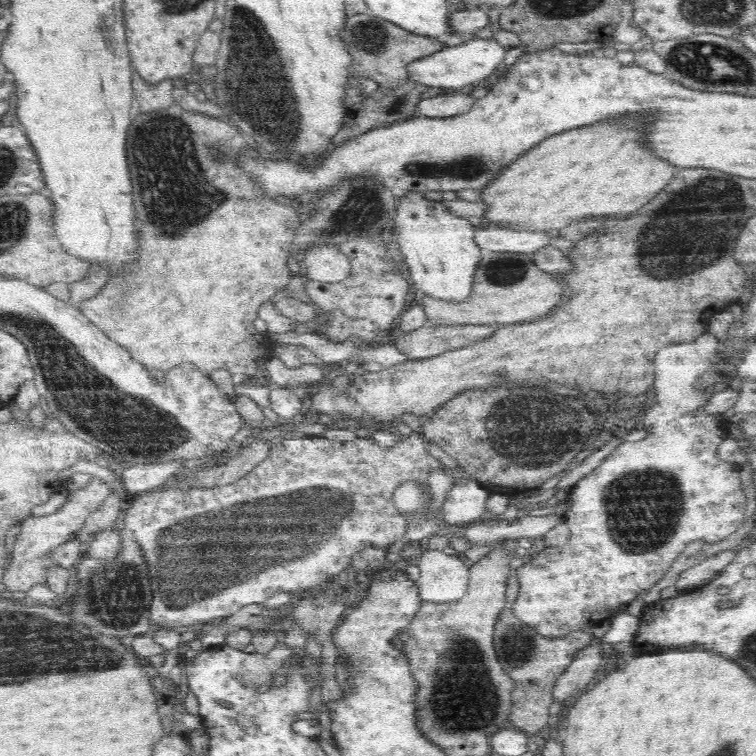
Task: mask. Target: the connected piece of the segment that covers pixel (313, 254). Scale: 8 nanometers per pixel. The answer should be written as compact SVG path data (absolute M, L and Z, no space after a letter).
M318 244L304 255L304 264L308 271L306 280L341 282L350 275L350 261L346 259L339 246Z

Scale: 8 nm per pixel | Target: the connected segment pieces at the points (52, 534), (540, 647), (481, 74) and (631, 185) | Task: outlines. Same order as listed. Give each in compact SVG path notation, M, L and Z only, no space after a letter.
M92 478L87 487L72 490L68 494L66 504L62 506L60 512L56 512L54 516L42 516L42 518L32 518L34 522L22 521L20 530L14 532L11 539L10 548L10 562L6 568L4 578L1 578L2 584L6 584L6 590L10 590L10 594L22 592L26 593L34 584L47 584L44 570L58 565L55 561L50 559L49 553L60 544L64 544L70 539L75 538L80 534L80 528L84 526L86 518L100 506L107 496L113 490L103 482L102 479Z
M511 605L502 609L500 618L494 626L494 644L502 668L510 678L514 679L511 693L511 711L508 725L533 737L544 733L547 729L552 690L558 677L575 659L584 647L592 643L594 638L585 630L572 630L560 638L546 638L538 634L531 626L516 618Z
M476 38L459 46L448 46L434 54L410 61L406 68L410 79L427 87L462 88L490 76L502 62L505 52L506 50L494 39Z
M616 118L604 120L584 128L572 128L558 136L548 138L518 156L514 164L506 166L490 184L480 189L480 201L486 203L486 212L475 222L496 224L504 228L530 231L562 228L574 224L586 216L612 216L623 218L634 214L638 208L648 204L658 192L662 192L668 182L674 178L677 170L672 163L656 157L642 139L640 130L644 120L634 118Z

